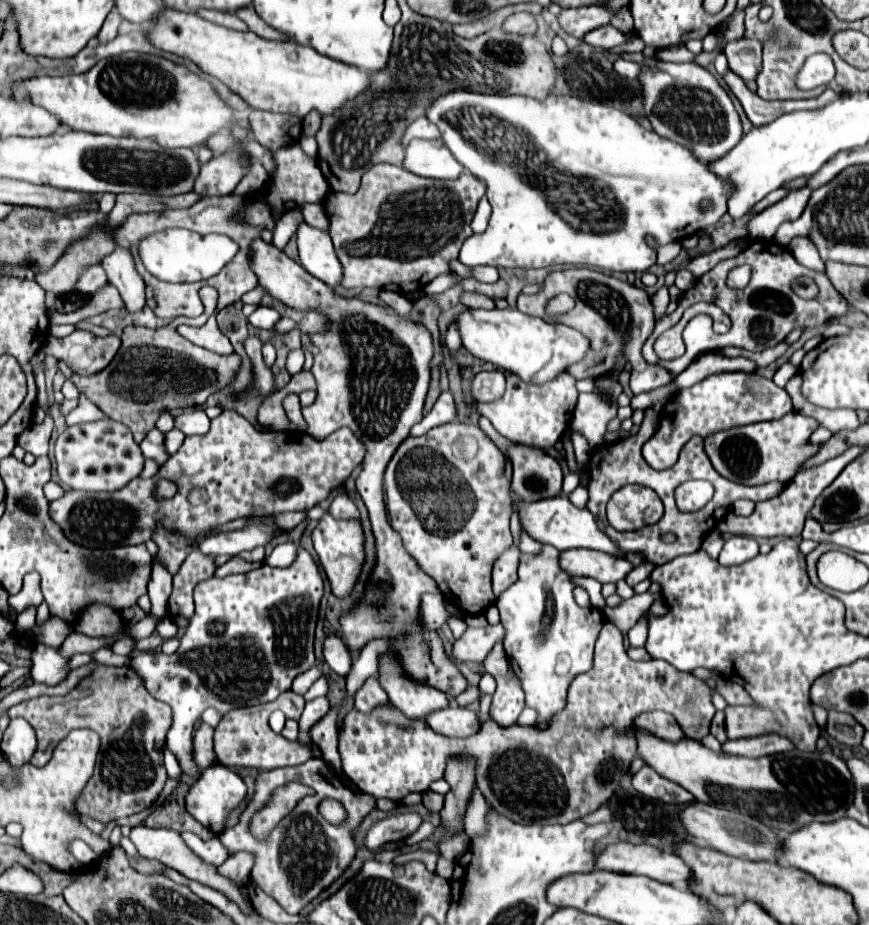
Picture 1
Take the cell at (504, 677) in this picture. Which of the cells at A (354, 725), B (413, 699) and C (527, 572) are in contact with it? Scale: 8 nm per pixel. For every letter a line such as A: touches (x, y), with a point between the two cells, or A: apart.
A: touches (500, 724)
B: apart
C: touches (515, 673)

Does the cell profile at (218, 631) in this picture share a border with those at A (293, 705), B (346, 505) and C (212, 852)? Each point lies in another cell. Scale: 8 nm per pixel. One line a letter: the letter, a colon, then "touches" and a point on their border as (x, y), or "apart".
A: touches (256, 704)
B: apart
C: apart

